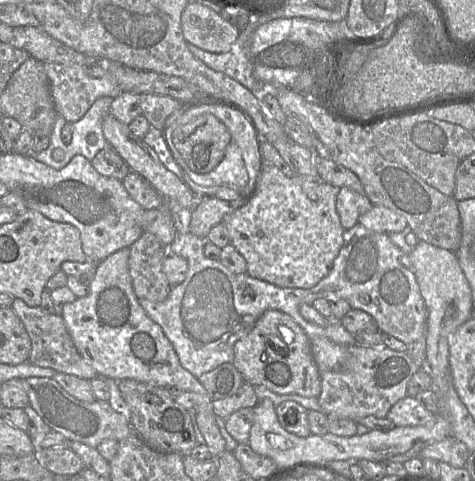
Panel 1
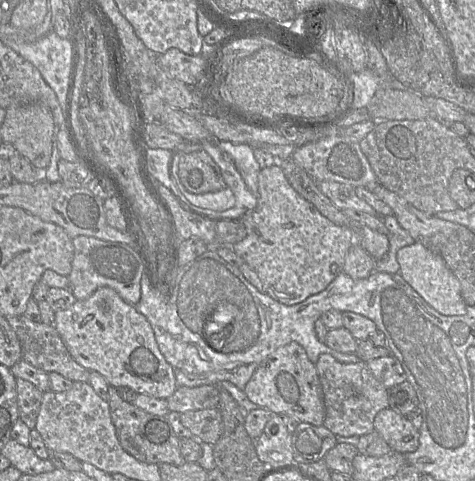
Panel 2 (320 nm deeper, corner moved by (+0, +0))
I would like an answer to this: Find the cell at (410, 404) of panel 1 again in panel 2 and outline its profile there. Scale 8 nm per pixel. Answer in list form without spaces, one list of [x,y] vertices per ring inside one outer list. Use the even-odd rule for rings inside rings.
[[[389,407],[379,411],[374,418],[376,431],[391,450],[400,453],[414,452],[419,445],[419,430],[403,415]]]

